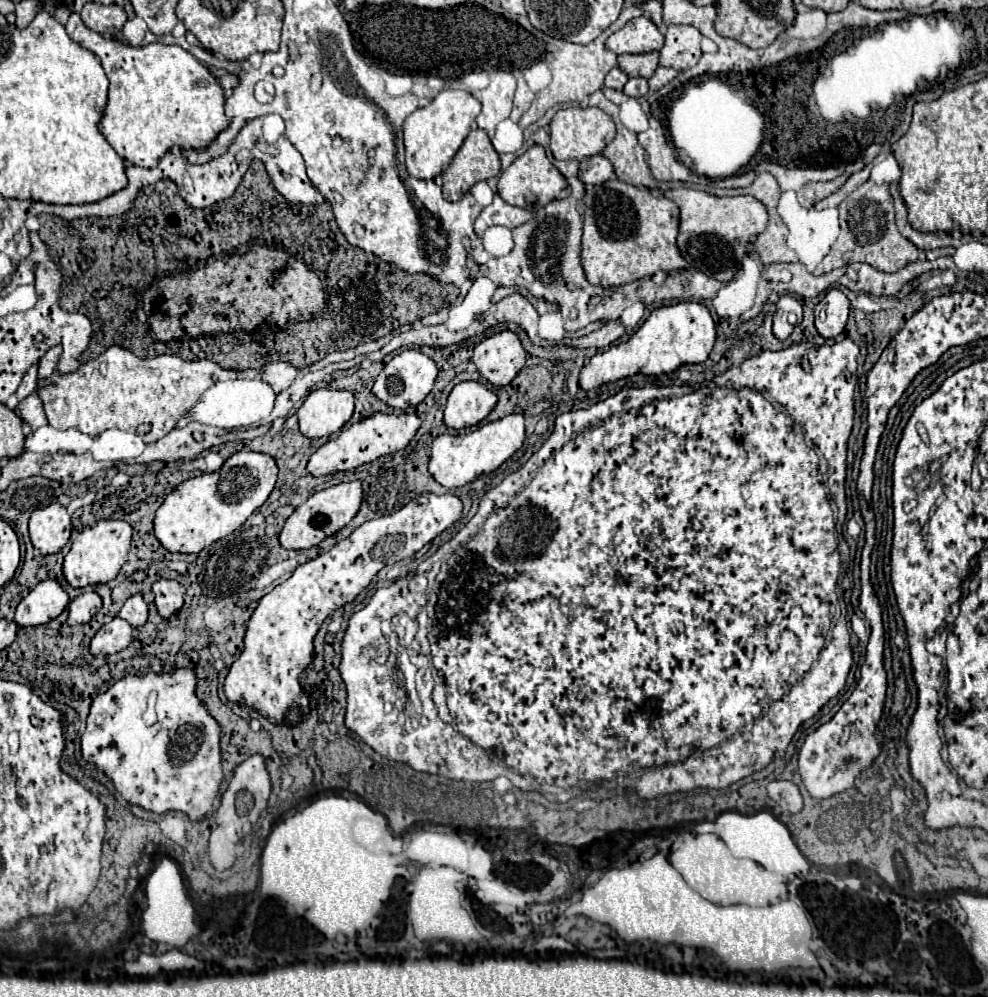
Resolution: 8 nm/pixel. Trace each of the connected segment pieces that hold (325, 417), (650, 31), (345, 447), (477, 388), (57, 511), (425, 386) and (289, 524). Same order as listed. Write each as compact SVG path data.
M318 388L298 408L300 432L308 438L322 438L338 432L354 412L354 392Z
M646 16L632 18L618 32L608 36L608 42L606 42L608 50L616 54L652 52L652 50L660 50L662 44L664 44L664 36L656 28L656 24Z
M376 412L356 424L352 424L350 428L344 428L340 434L332 436L326 444L322 444L308 462L308 472L314 476L324 476L324 474L334 474L340 470L354 470L366 462L372 462L380 456L404 450L408 446L408 442L414 438L414 434L418 432L422 420L418 414L382 414Z
M460 382L452 388L446 408L444 422L448 428L460 430L470 428L484 420L496 406L498 396L494 390L480 382Z
M60 504L38 508L30 516L30 540L42 554L60 552L70 538L70 514Z
M408 348L408 350L404 350L402 354L396 354L386 366L384 366L384 370L378 374L378 378L376 378L376 382L374 382L374 388L372 388L372 392L384 402L384 404L388 404L388 406L392 406L392 408L400 408L400 410L406 410L406 408L410 408L410 406L416 406L416 404L420 404L426 396L428 396L428 392L432 390L432 386L434 386L434 380L436 380L436 376L438 376L438 366L436 366L436 362L432 360L432 358L428 358L426 354L422 354L420 350L416 350L416 348Z
M358 480L342 482L342 484L316 492L304 504L300 504L292 512L292 516L286 520L286 524L280 532L280 544L284 548L292 548L292 550L306 550L306 548L320 544L324 538L336 534L340 528L344 528L356 516L360 502L362 502L362 486Z

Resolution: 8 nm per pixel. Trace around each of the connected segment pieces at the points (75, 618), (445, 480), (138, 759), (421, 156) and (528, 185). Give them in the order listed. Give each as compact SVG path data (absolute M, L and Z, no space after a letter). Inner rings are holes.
M88 590L70 602L68 624L72 624L72 626L86 624L100 608L102 608L102 598L94 590Z
M508 414L500 420L488 422L484 426L478 426L462 434L440 434L432 442L428 470L434 476L434 480L448 490L464 486L476 480L480 474L490 474L492 470L496 470L522 446L524 438L526 438L526 428L522 414Z
M176 668L174 672L148 672L144 676L128 674L114 682L106 692L98 694L90 706L88 726L82 734L80 746L84 760L96 764L114 782L116 790L130 804L142 806L144 810L162 814L168 810L178 810L188 814L190 820L200 820L212 812L214 798L222 782L222 752L220 736L222 728L208 712L206 704L196 694L196 672L192 668ZM156 692L156 720L150 724L144 718L148 694Z
M442 90L428 106L412 112L404 122L404 146L406 146L406 168L408 174L420 180L432 180L442 174L450 164L456 150L462 146L464 138L474 126L480 114L480 100L476 100L466 90Z
M534 144L530 146L522 156L518 156L498 178L498 194L504 198L504 202L524 208L524 210L540 210L548 202L562 200L570 194L570 186L564 180L564 176L552 166L552 162L546 158L546 152L542 146Z

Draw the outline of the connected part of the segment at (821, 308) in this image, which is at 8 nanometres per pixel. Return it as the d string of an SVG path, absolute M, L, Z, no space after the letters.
M830 290L816 306L816 330L822 338L838 336L848 320L850 302L840 290Z

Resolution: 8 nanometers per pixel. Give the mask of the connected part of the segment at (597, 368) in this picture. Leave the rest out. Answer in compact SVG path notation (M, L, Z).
M680 302L674 306L656 308L650 318L632 334L628 342L598 350L580 372L580 388L592 390L608 382L632 374L662 374L672 372L682 364L700 364L708 358L716 340L716 326L710 310L698 302Z

